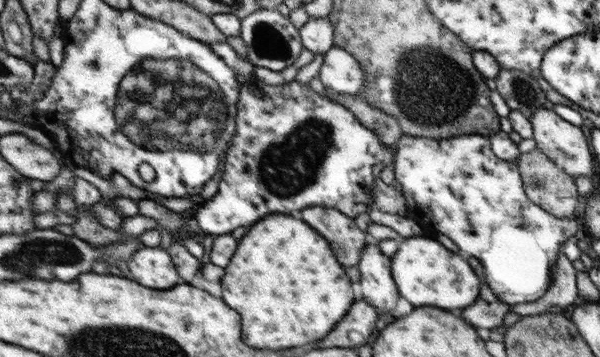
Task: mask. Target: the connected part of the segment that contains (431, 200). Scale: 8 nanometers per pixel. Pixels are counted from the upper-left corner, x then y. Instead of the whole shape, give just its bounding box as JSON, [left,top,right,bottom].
[392,134,580,305]

